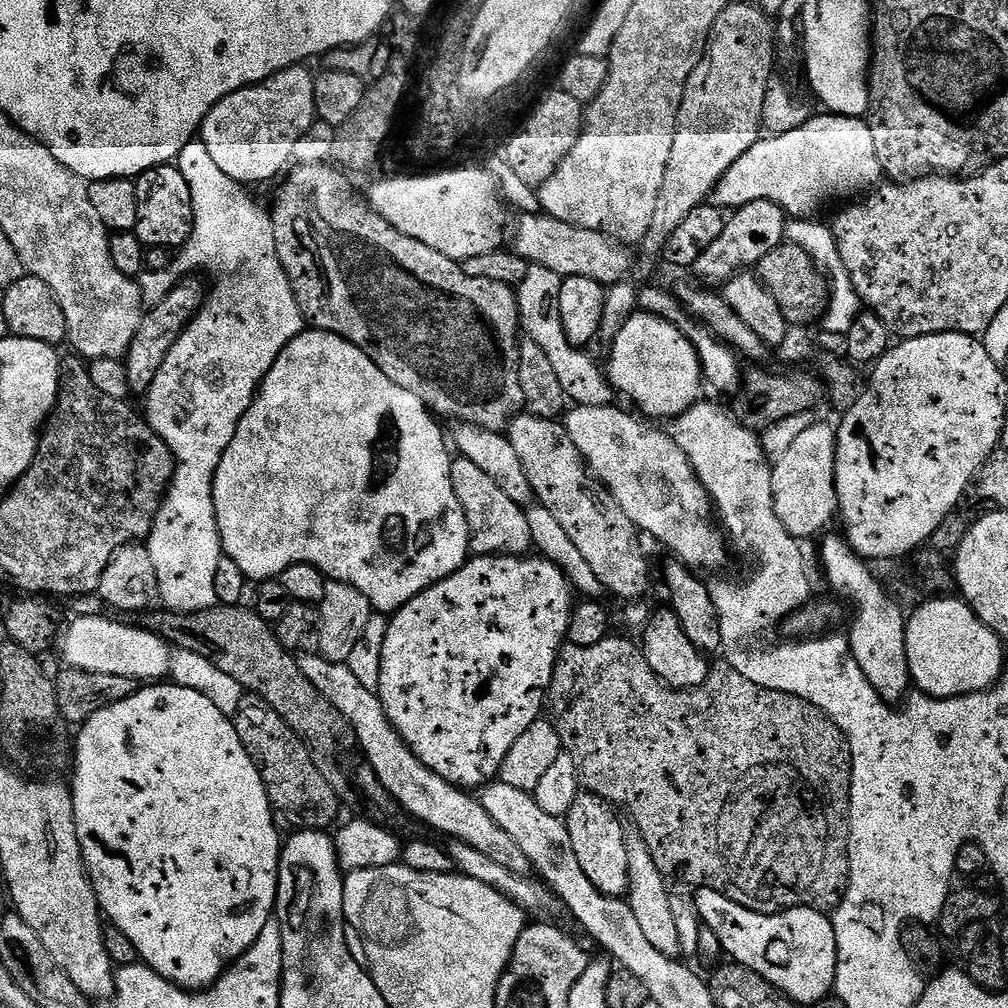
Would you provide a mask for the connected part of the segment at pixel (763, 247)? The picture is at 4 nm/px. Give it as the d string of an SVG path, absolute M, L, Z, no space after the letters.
M755 200L735 209L725 219L722 234L706 249L706 254L702 254L702 258L692 264L691 271L696 272L697 278L700 279L697 281L705 285L723 286L736 273L755 269L760 260L770 254L770 250L785 243L789 223L784 209L769 200Z

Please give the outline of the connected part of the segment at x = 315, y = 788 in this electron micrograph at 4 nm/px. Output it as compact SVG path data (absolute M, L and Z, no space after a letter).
M248 694L236 711L234 723L238 738L242 738L250 758L260 771L277 825L284 830L331 829L331 824L340 816L342 797L334 790L334 786L330 786L330 782L326 782L307 744L286 723L282 714L268 707L262 697Z

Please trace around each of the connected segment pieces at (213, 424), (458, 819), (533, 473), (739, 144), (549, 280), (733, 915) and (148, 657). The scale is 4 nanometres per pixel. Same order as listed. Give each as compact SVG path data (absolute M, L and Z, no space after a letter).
M197 138L191 140L187 146L181 150L180 155L174 161L179 168L182 178L186 178L186 186L190 186L190 198L194 202L194 226L190 238L179 249L178 255L173 259L171 270L166 272L149 272L145 271L139 277L138 283L140 291L144 294L144 299L149 305L162 302L162 298L166 298L168 293L176 283L178 276L175 272L184 272L180 274L192 274L195 268L201 268L204 272L217 272L218 275L224 276L220 280L220 284L216 284L207 293L204 306L199 312L193 316L191 322L188 323L188 329L178 338L178 342L174 342L174 346L170 350L170 354L166 354L166 358L162 362L162 370L158 370L158 374L152 383L152 391L147 393L148 412L146 411L146 419L148 424L156 431L158 438L162 438L162 442L166 442L166 446L170 446L172 457L176 460L176 473L172 475L172 483L168 485L167 492L164 493L164 503L161 504L156 521L152 527L152 533L149 534L146 541L146 547L150 554L150 562L154 562L154 570L158 574L158 590L160 591L160 599L165 609L174 612L201 612L207 608L217 607L218 601L214 594L214 573L218 571L218 562L222 555L220 547L220 535L218 534L218 522L214 514L214 474L218 470L218 462L222 462L222 454L226 450L226 446L230 446L230 438L234 438L234 430L238 426L238 422L246 414L246 410L250 410L252 400L256 397L256 393L260 390L260 383L266 378L266 374L270 370L270 366L274 366L274 362L278 358L278 354L283 348L290 343L295 336L299 336L305 331L306 321L302 310L298 306L298 302L294 298L294 290L292 284L288 280L288 276L284 273L284 267L280 264L280 259L276 253L276 243L274 242L274 222L272 221L272 213L267 207L263 208L260 204L252 204L252 200L248 196L232 196L232 188L234 189L234 181L226 174L222 174L222 170L210 155L210 150L206 150L203 140Z
M319 654L301 655L299 661L302 674L314 682L314 690L318 690L318 694L322 694L322 698L326 698L326 702L330 702L330 706L348 720L348 725L356 733L359 751L364 751L368 759L367 767L375 772L389 797L393 796L414 819L442 832L446 838L461 840L474 846L474 850L482 850L482 854L486 854L486 858L494 858L498 866L506 866L506 870L521 874L529 871L528 859L518 842L514 842L514 838L510 838L510 834L506 834L506 830L486 814L479 799L471 791L458 788L434 774L412 753L398 730L394 730L379 695L366 690L366 686L358 682L354 670L350 670L347 664L330 662Z
M521 414L512 419L506 435L518 454L518 462L522 462L522 470L526 470L526 478L535 499L554 514L555 521L566 530L574 545L578 546L605 590L621 596L624 602L639 601L643 597L640 595L648 588L648 560L644 557L643 546L640 545L641 533L636 524L626 518L626 510L618 506L610 490L592 475L587 460L582 458L578 446L574 446L574 442L570 440L570 434L564 431L563 423L559 419L547 420L531 414Z
M732 2L718 14L702 62L698 62L684 87L670 162L662 178L662 190L658 190L654 219L642 241L646 255L659 257L663 253L670 234L678 230L690 210L705 203L724 171L761 139L762 106L768 85L773 83L772 67L776 64L776 48L772 43L777 40L773 17L755 3Z
M529 267L526 274L526 282L518 286L516 301L520 307L520 322L527 339L538 342L546 355L550 357L550 363L558 373L558 382L562 382L562 390L572 402L591 402L605 406L613 403L614 389L606 375L605 369L596 365L592 356L587 356L585 349L573 346L566 338L562 330L562 318L558 310L558 294L562 294L564 280L554 270Z
M697 887L694 903L696 912L700 915L703 927L714 930L718 934L718 942L725 953L728 952L735 963L754 970L766 982L774 985L788 999L796 1001L797 1005L815 1006L819 1000L829 999L836 986L836 967L838 966L838 946L834 938L834 926L825 913L816 908L790 908L786 912L755 912L746 910L746 906L738 906L730 898L726 898L718 890Z
M104 614L77 616L71 621L73 624L69 628L67 625L66 631L58 644L58 648L64 651L63 663L94 674L122 674L123 676L131 676L140 682L163 681L169 675L172 667L173 653L168 652L168 648L170 649L169 641L157 633L149 632L146 628L139 626L131 628L128 624L119 624L118 621L107 620L106 617L107 615Z

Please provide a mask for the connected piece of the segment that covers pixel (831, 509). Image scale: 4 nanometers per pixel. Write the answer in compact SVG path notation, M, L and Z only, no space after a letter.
M812 423L810 430L803 432L790 450L775 461L772 485L774 508L789 534L801 542L807 541L807 536L819 537L825 531L823 528L837 519L840 507L836 493L836 428Z

